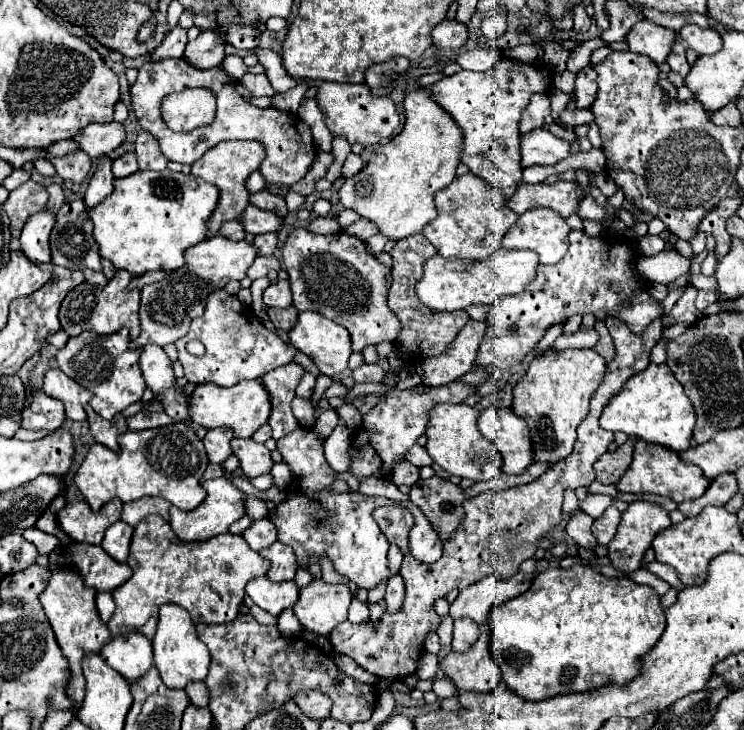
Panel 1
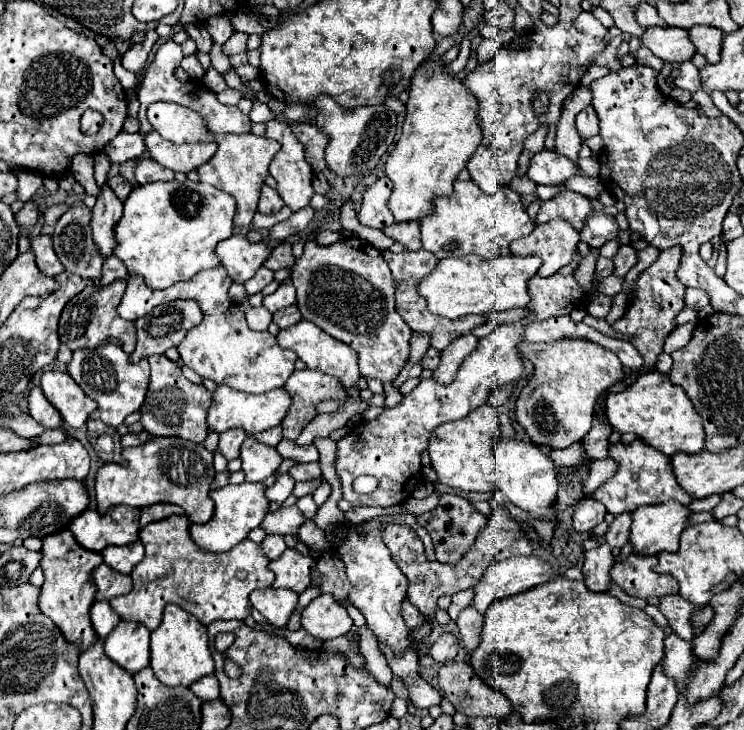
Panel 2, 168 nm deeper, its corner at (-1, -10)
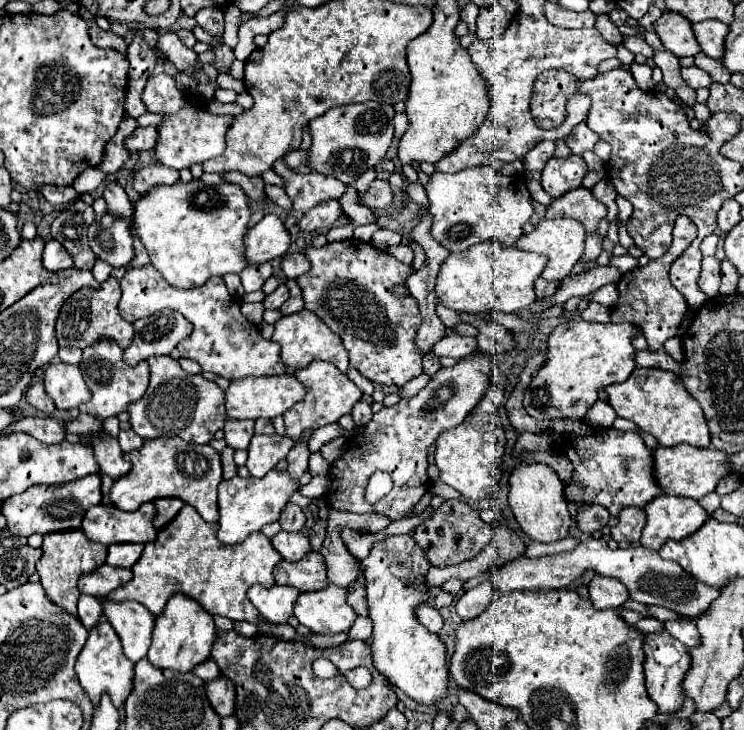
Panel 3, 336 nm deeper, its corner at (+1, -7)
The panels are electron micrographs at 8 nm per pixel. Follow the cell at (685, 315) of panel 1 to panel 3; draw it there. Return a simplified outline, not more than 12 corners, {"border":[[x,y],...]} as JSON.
{"border":[[705,257],[699,289],[707,297],[719,295],[719,261]]}

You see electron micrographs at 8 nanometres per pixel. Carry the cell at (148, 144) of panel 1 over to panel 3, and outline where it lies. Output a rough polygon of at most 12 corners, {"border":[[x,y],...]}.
{"border":[[161,163],[141,167],[133,187],[143,195],[153,185],[173,185],[179,171]]}

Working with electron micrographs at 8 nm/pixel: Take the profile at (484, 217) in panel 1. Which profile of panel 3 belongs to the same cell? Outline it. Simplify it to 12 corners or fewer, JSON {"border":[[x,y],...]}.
{"border":[[433,173],[433,239],[511,247],[533,215],[523,175]]}

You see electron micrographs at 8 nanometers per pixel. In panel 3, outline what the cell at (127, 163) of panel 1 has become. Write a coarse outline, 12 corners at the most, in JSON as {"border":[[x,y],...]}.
{"border":[[111,181],[103,199],[109,213],[129,219],[133,205],[125,189]]}

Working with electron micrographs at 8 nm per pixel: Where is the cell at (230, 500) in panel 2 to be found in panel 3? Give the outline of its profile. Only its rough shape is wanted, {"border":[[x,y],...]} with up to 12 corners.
{"border":[[285,471],[221,481],[217,539],[275,523],[297,481]]}

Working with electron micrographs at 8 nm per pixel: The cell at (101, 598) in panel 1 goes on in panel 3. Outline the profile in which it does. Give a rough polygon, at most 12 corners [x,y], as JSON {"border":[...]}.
{"border":[[81,595],[79,621],[93,629],[103,615],[105,599]]}

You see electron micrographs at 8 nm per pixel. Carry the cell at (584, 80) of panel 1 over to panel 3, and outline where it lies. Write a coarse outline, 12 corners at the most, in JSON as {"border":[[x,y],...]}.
{"border":[[585,121],[569,133],[565,141],[573,153],[593,149],[597,133]]}

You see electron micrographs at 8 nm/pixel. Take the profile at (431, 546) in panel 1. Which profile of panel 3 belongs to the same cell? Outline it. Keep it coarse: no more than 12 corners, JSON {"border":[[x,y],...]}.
{"border":[[413,535],[361,567],[377,671],[417,703],[447,693],[445,645],[415,617],[431,567]]}

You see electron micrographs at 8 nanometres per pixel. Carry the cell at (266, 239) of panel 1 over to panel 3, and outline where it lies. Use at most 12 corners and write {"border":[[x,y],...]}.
{"border":[[303,253],[281,259],[285,277],[295,279],[309,271]]}

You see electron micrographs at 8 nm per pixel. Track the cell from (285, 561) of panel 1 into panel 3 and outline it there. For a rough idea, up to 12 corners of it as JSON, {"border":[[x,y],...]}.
{"border":[[323,557],[281,561],[275,583],[301,591],[327,587]]}

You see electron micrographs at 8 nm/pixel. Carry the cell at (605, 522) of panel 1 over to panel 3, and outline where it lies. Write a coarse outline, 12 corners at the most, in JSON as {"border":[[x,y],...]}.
{"border":[[639,507],[623,509],[611,539],[639,541],[645,513]]}

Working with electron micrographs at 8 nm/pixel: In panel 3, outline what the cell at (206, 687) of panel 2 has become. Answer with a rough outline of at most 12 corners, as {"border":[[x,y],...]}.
{"border":[[209,659],[193,669],[201,681],[209,683],[219,675],[219,667]]}

